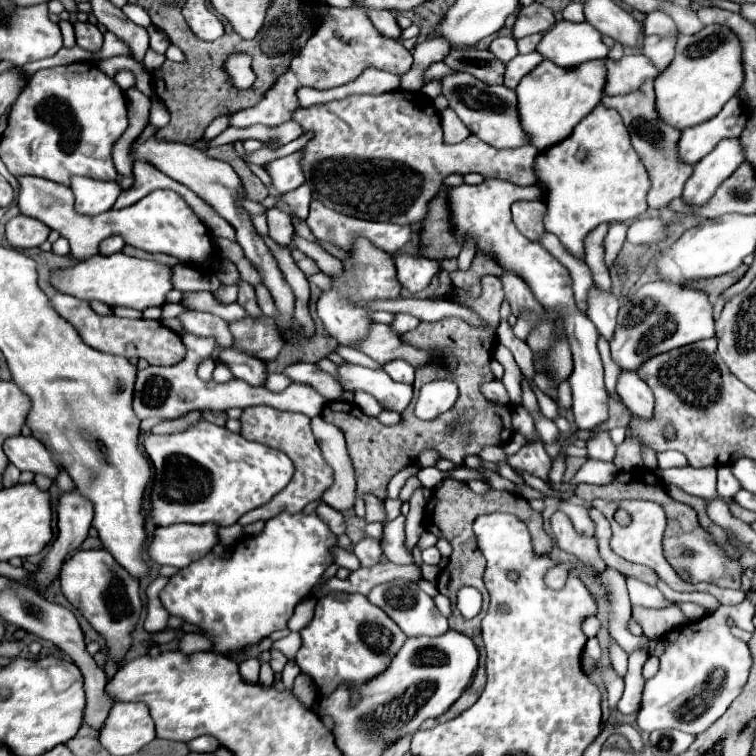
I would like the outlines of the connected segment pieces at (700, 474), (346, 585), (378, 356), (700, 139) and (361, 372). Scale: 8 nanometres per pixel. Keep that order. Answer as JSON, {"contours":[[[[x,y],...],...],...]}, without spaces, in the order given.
{"contours":[[[[679,467],[679,469],[659,469],[657,477],[663,481],[665,487],[677,485],[685,493],[703,497],[703,499],[721,499],[725,503],[733,503],[729,497],[721,497],[717,493],[717,467]]],[[[377,563],[373,567],[363,567],[353,571],[345,581],[331,577],[317,593],[317,597],[329,593],[329,591],[341,591],[341,593],[361,593],[367,595],[375,585],[385,583],[385,581],[395,581],[395,579],[407,579],[407,581],[417,581],[421,577],[421,569],[415,565],[403,565],[397,567],[393,563]]],[[[373,323],[369,327],[367,337],[363,337],[357,345],[359,345],[357,351],[371,355],[371,359],[375,359],[381,365],[385,365],[387,361],[393,361],[393,359],[405,359],[413,367],[417,367],[417,365],[427,363],[427,359],[433,357],[431,353],[417,351],[415,347],[403,345],[399,335],[395,335],[389,329],[389,325],[381,325],[381,323]]],[[[739,99],[727,101],[727,105],[703,125],[685,129],[679,139],[679,159],[687,165],[695,165],[723,139],[735,139],[741,135],[747,123],[747,109]]],[[[341,365],[339,367],[339,377],[343,389],[355,393],[355,391],[367,391],[371,393],[383,409],[403,413],[405,407],[411,403],[413,397],[413,387],[407,383],[395,383],[383,369],[373,371],[367,367],[359,365]]]]}

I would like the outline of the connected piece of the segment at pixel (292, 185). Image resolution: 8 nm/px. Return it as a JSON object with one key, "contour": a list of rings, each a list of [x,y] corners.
{"contour":[[[293,153],[293,155],[287,155],[287,157],[275,159],[275,161],[271,161],[271,163],[265,167],[267,173],[271,175],[273,187],[275,187],[281,195],[287,193],[287,191],[297,189],[297,187],[303,185],[303,181],[305,181],[303,171],[299,169],[299,157],[301,157],[301,153]]]}

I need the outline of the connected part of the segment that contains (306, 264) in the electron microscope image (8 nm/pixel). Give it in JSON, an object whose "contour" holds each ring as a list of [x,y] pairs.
{"contour":[[[293,249],[293,251],[291,251],[291,255],[293,255],[293,259],[295,259],[297,267],[299,267],[307,277],[309,277],[309,275],[315,275],[315,273],[319,271],[317,263],[315,263],[311,257],[307,257],[305,253],[301,253],[299,249]]]}

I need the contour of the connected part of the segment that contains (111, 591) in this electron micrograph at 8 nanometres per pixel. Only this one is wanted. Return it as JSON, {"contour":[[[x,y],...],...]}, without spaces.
{"contour":[[[105,549],[77,551],[61,567],[61,589],[69,603],[73,603],[91,623],[91,627],[105,637],[107,655],[119,661],[131,647],[129,635],[141,615],[139,583],[135,581],[135,577],[125,571]]]}

